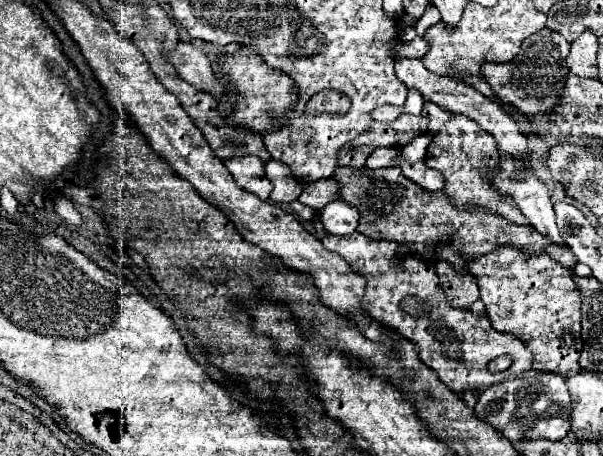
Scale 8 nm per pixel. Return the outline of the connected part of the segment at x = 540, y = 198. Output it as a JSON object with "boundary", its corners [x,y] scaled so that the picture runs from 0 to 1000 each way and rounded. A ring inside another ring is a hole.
{"boundary":[[[833,342],[829,351],[829,373],[813,386],[813,399],[829,417],[839,421],[842,430],[852,434],[852,443],[859,447],[859,456],[866,461],[866,469],[879,482],[879,491],[905,522],[912,522],[925,544],[939,544],[939,531],[932,526],[925,496],[919,487],[919,456],[915,456],[915,439],[912,439],[912,421],[902,408],[902,399],[896,399],[896,390],[889,386],[886,368],[879,355],[862,355],[862,351],[846,351],[842,342]]]}

